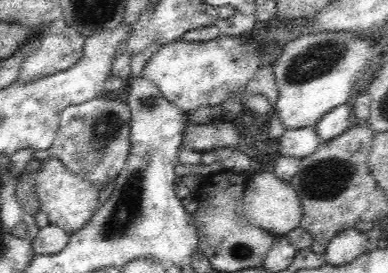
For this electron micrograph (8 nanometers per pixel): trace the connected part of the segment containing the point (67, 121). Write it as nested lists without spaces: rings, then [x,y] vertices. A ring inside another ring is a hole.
[[[98,95],[81,105],[68,105],[61,114],[59,129],[47,149],[49,156],[58,159],[74,176],[100,187],[112,185],[126,165],[130,153],[131,111],[125,98],[103,99]]]

